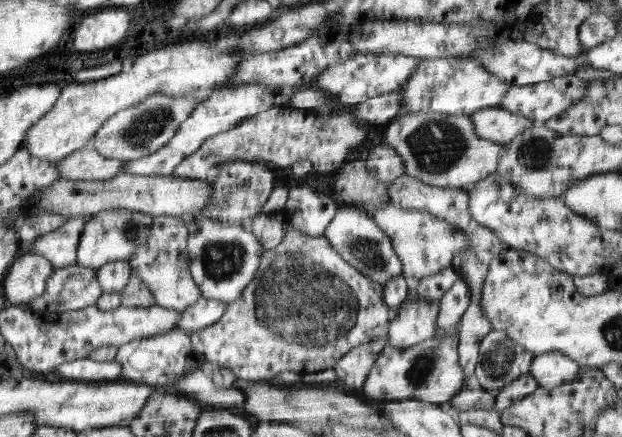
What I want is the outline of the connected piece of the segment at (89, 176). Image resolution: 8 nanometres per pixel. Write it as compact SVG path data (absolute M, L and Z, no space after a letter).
M87 146L67 155L63 162L55 163L54 166L63 179L98 181L113 178L123 172L125 163L127 161L105 158L92 146Z

